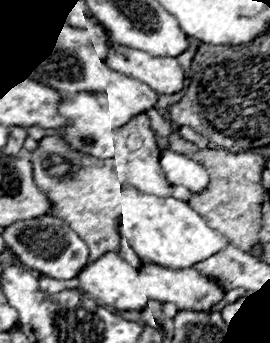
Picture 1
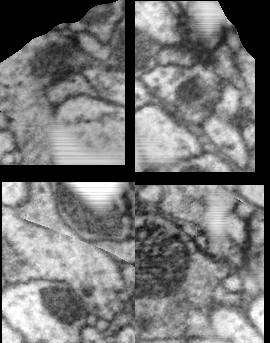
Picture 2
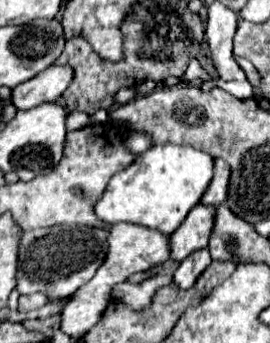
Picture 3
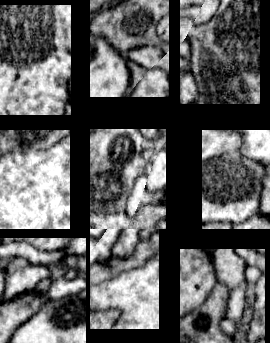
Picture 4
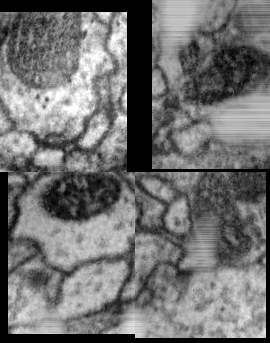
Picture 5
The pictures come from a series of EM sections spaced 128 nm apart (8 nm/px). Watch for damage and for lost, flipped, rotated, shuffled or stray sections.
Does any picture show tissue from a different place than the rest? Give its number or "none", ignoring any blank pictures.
none

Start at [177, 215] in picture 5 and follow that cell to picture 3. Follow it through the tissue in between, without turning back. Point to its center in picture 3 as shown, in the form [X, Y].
[188, 272]

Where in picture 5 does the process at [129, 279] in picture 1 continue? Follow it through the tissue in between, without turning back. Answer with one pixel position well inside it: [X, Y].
[88, 289]

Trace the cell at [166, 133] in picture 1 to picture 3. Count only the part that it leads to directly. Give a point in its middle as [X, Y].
[75, 121]

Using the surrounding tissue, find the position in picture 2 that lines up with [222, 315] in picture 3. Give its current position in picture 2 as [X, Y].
[185, 33]

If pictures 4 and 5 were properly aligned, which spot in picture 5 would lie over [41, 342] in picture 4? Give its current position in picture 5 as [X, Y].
[67, 219]

